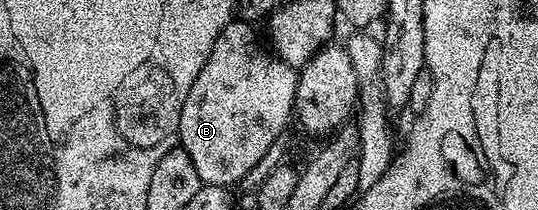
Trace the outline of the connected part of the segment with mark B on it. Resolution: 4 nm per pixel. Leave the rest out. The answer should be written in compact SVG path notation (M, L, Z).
M234 20L227 24L227 28L223 28L223 32L219 32L219 40L215 40L215 48L211 48L211 56L207 56L207 64L203 64L203 72L199 72L199 76L195 76L195 84L191 84L191 92L187 92L187 100L183 100L183 108L179 116L179 139L180 149L187 152L187 156L191 156L191 164L195 164L195 172L199 172L199 180L206 186L224 186L233 188L240 183L243 176L247 176L247 172L251 172L251 168L255 168L255 164L259 164L259 160L263 160L263 156L267 156L267 148L271 148L271 143L275 140L275 136L286 133L289 118L294 117L295 92L297 91L298 71L294 67L288 66L285 61L277 57L276 54L270 52L264 45L263 47L257 43L257 34L252 25L240 20Z

